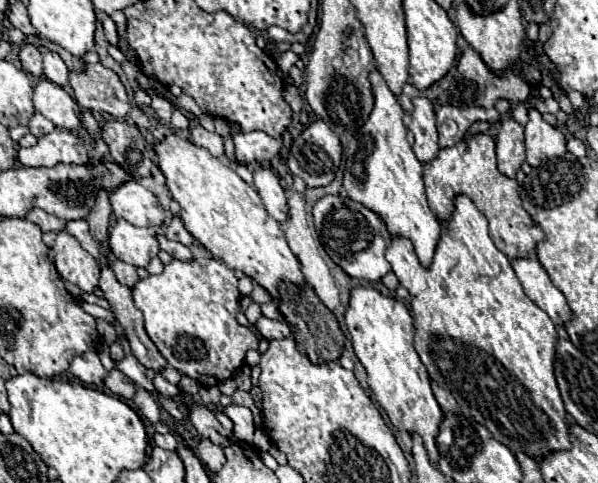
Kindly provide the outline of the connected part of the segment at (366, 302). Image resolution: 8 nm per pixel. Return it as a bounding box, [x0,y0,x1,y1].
[344,286,444,464]

